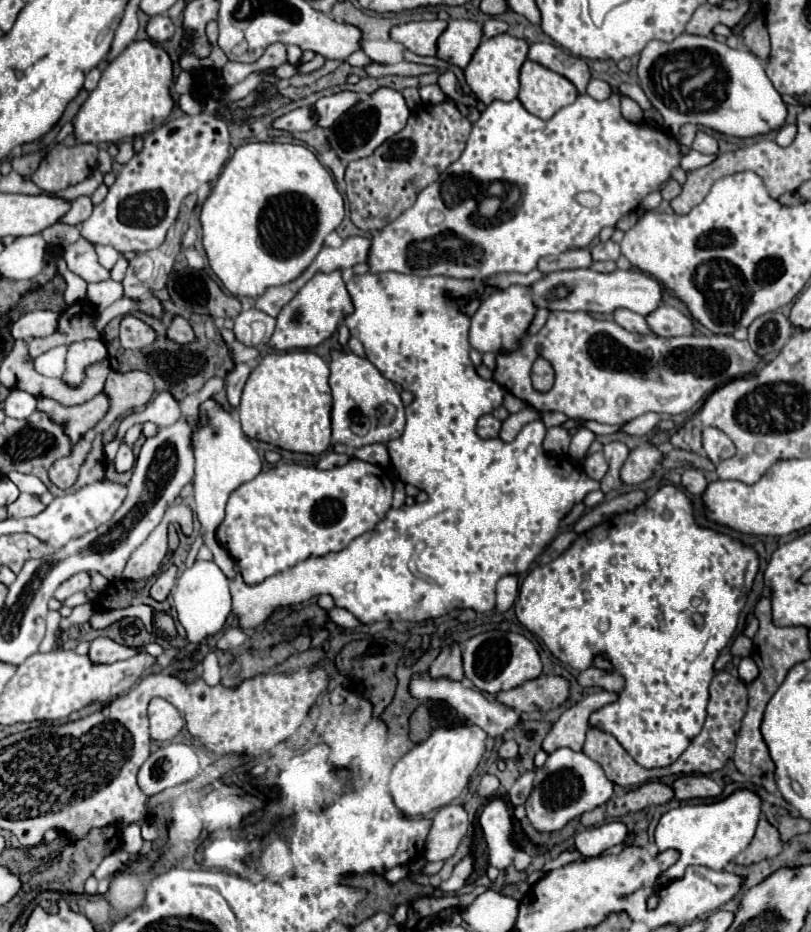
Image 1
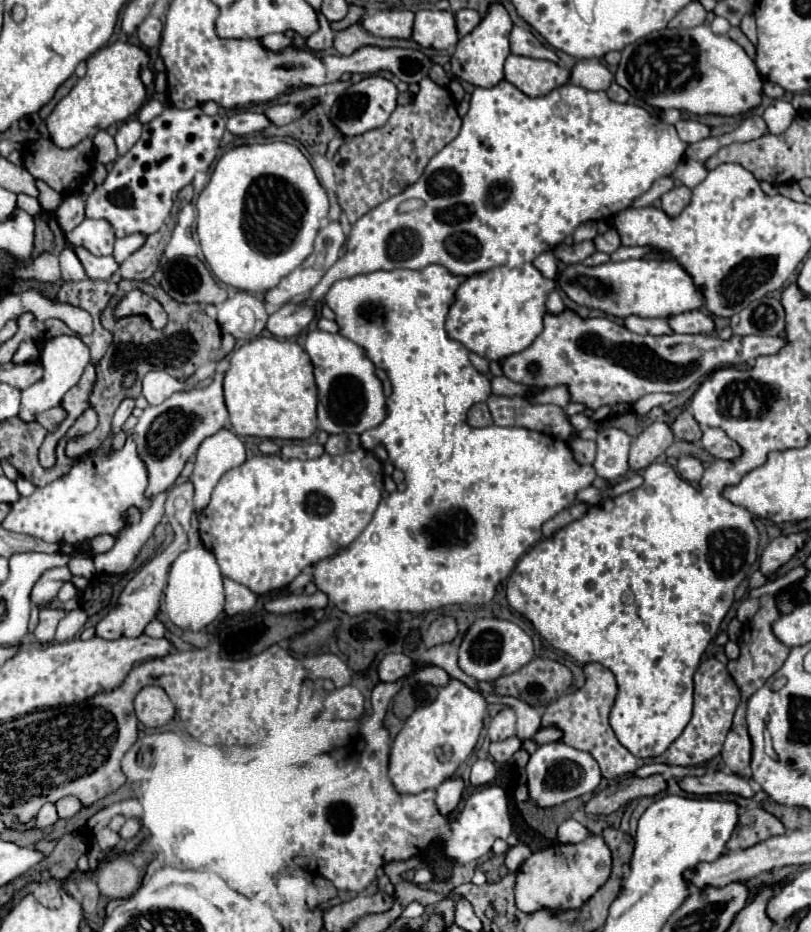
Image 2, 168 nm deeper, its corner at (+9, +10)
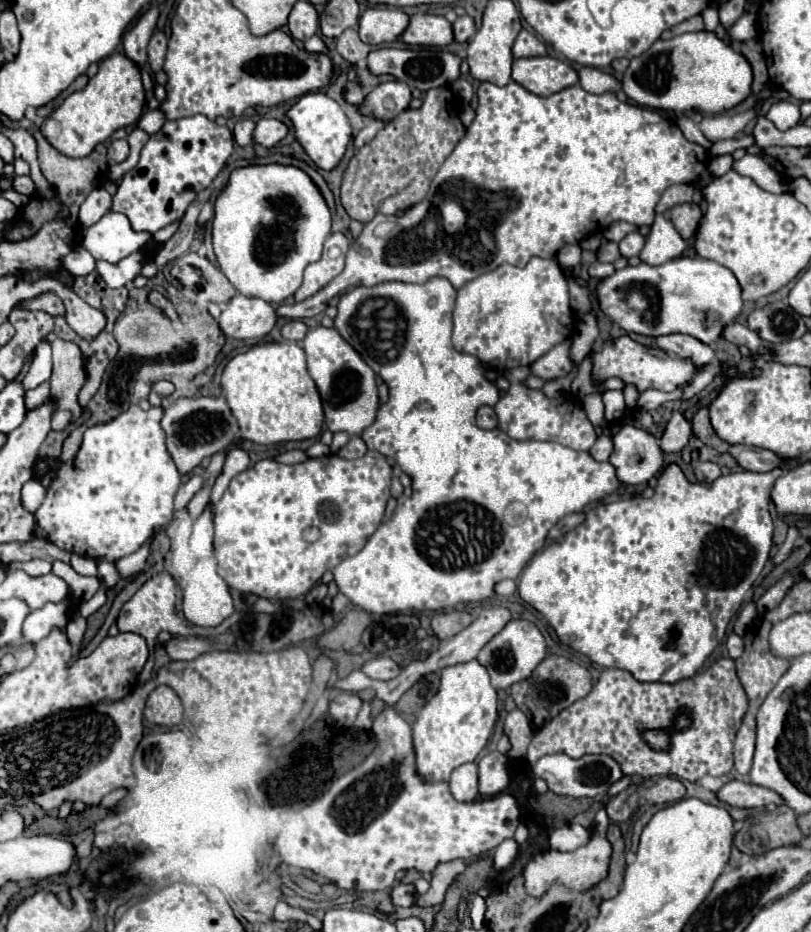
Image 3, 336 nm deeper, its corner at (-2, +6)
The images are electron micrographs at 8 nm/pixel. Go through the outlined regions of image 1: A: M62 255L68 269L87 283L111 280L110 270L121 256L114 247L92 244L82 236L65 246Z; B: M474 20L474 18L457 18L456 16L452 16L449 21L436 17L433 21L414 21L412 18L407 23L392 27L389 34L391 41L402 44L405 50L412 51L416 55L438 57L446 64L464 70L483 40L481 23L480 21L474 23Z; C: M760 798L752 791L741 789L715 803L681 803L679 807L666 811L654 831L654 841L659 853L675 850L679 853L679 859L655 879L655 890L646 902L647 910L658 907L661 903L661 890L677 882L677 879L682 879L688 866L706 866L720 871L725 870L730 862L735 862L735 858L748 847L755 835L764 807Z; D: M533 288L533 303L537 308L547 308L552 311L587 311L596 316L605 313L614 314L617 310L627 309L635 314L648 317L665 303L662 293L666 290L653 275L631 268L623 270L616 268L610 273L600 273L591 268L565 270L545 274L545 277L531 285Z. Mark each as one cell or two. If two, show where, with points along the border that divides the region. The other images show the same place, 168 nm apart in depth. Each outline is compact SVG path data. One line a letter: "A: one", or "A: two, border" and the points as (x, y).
A: two, border (94, 244), (93, 248), (97, 260), (109, 270)
B: two, border (447, 21), (446, 26), (435, 40), (435, 55)
C: one
D: one

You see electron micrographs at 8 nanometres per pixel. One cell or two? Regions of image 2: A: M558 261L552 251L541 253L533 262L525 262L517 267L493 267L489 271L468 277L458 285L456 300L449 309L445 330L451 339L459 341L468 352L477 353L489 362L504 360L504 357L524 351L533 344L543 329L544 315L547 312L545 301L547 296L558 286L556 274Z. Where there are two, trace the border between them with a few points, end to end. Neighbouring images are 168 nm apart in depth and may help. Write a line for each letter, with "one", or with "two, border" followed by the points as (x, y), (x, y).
A: two, border (532, 262), (545, 277), (554, 279)

